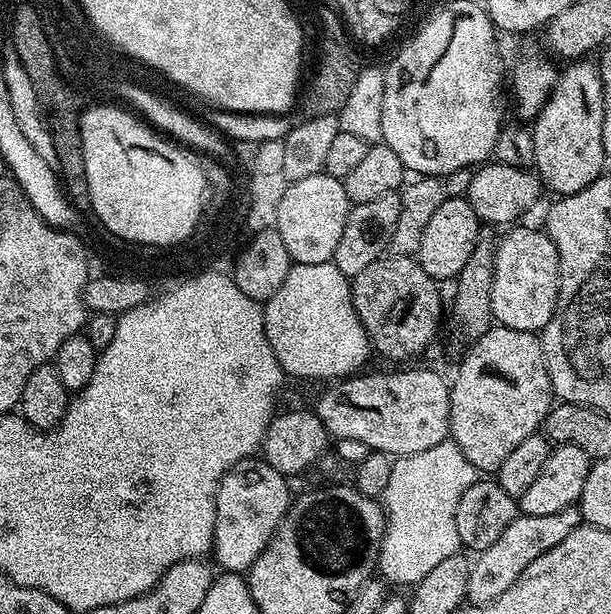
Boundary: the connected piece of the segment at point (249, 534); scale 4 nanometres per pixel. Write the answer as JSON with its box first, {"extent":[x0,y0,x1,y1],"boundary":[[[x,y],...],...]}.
{"extent":[212,456,288,572],"boundary":[[[256,456],[244,458],[225,472],[216,493],[216,527],[212,537],[221,571],[244,572],[258,560],[288,511],[288,482],[285,475]]]}

